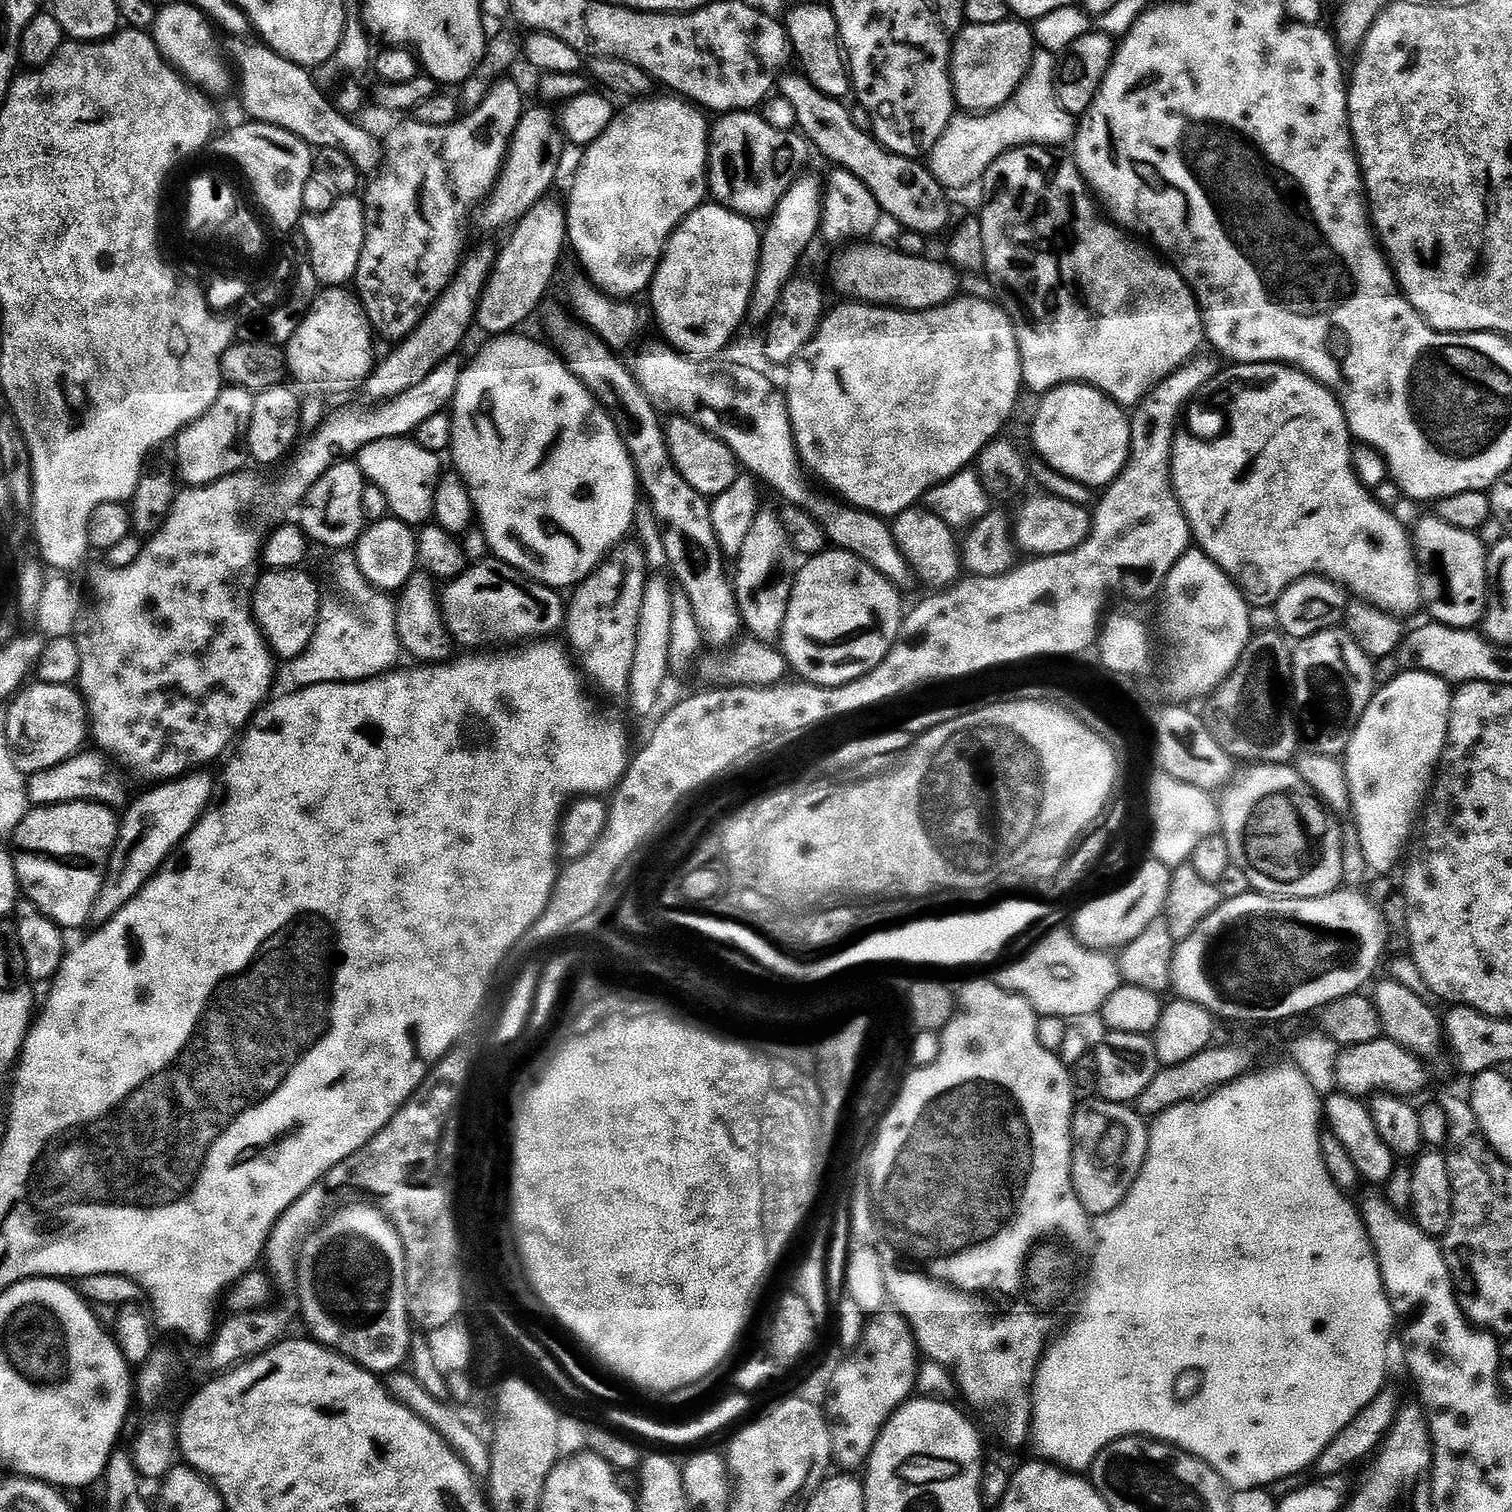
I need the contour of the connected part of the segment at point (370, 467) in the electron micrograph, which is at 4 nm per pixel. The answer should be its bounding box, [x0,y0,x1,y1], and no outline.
[358,438,442,526]

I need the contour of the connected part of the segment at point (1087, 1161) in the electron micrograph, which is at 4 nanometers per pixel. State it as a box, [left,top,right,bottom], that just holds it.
[1072,1102,1149,1218]

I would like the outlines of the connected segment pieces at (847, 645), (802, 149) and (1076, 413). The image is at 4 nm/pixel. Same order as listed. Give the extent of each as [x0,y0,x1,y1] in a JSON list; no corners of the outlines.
[[782,550,902,688],[708,112,810,220],[1032,384,1131,490]]

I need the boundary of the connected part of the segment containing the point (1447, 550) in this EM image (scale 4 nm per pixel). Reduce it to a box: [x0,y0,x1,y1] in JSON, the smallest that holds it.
[1424,518,1489,629]

